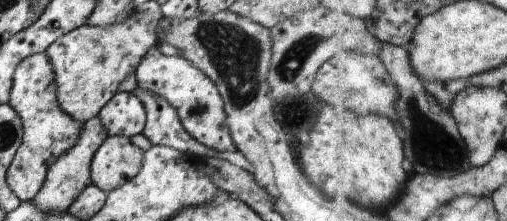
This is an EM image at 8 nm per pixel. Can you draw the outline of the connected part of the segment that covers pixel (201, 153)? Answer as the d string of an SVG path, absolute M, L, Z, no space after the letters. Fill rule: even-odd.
M135 88L132 94L139 100L147 112L143 135L152 145L166 145L186 155L199 158L217 158L217 150L206 147L194 140L184 129L177 112L171 104L153 92L141 92Z

